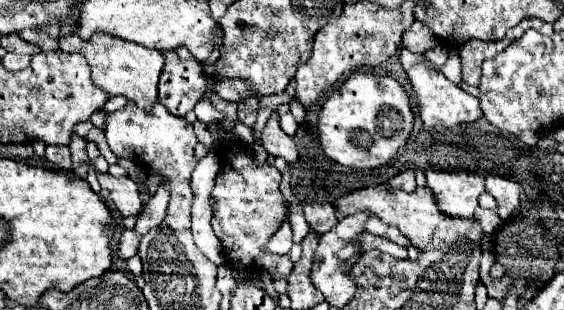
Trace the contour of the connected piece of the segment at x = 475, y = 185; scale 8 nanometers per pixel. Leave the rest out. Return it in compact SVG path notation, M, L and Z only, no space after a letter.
M426 171L428 187L434 191L434 197L438 201L440 211L444 211L450 217L472 217L478 207L478 197L484 191L484 177L476 173L466 171Z

